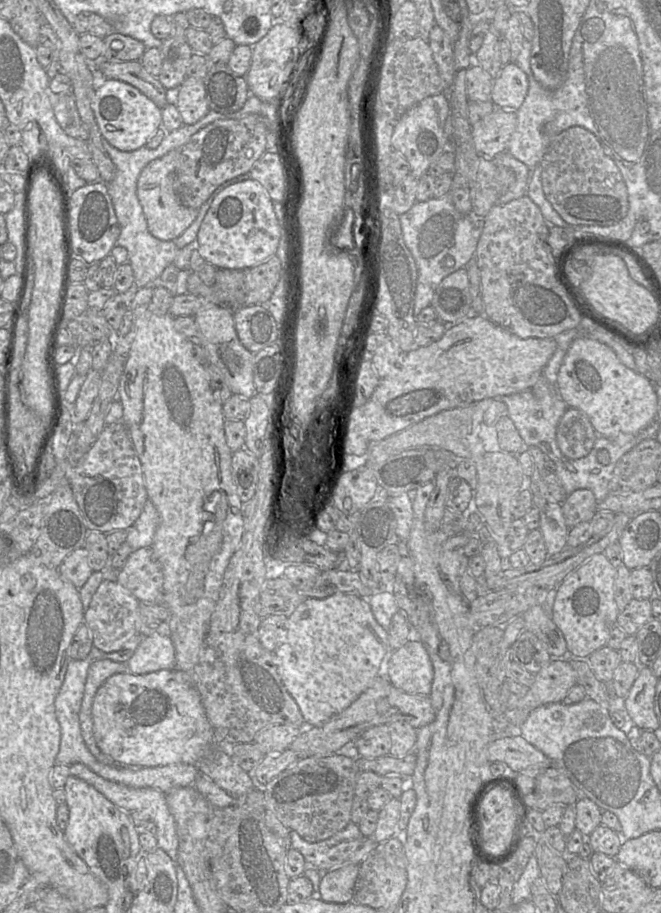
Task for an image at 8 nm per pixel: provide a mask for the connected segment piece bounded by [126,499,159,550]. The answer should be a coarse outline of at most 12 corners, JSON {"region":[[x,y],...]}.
{"region":[[148,499],[127,530],[133,550],[151,548],[158,512]]}

